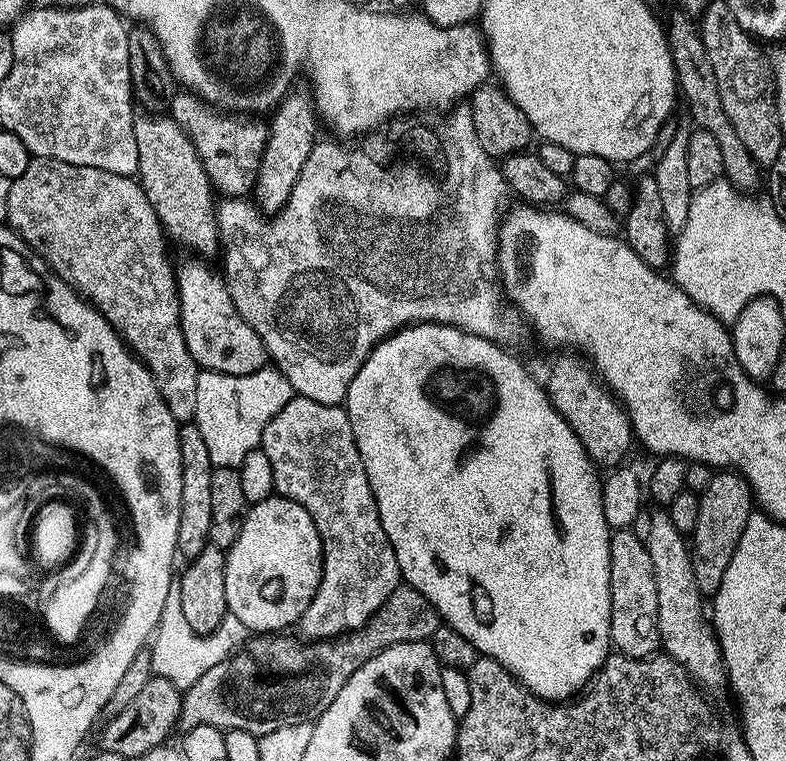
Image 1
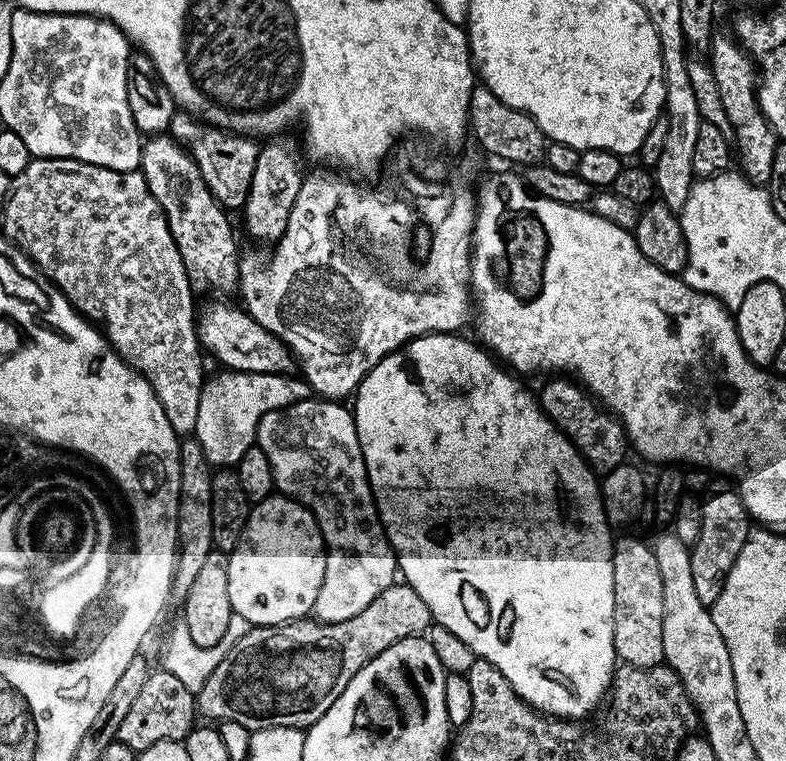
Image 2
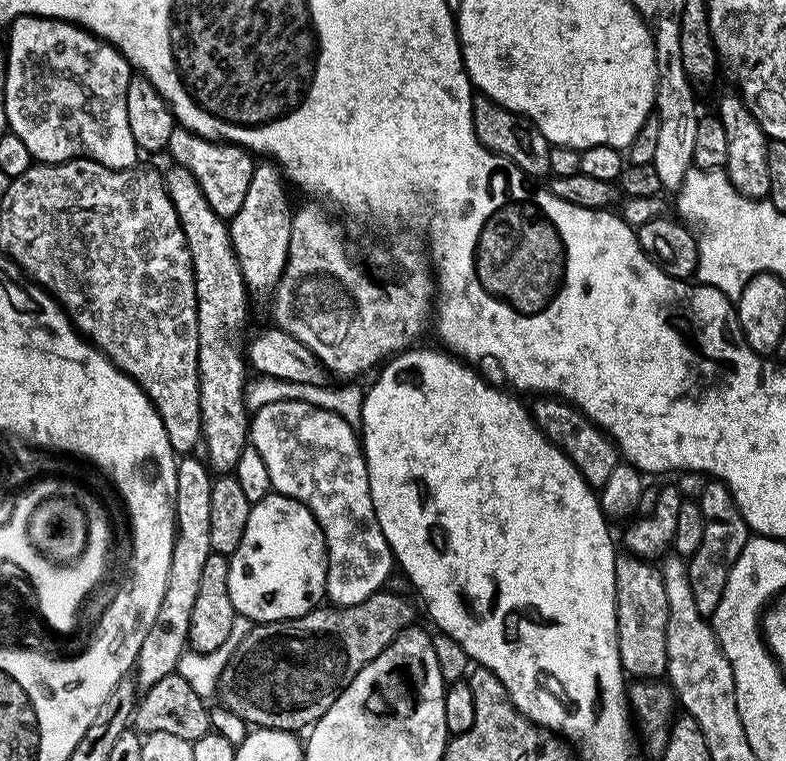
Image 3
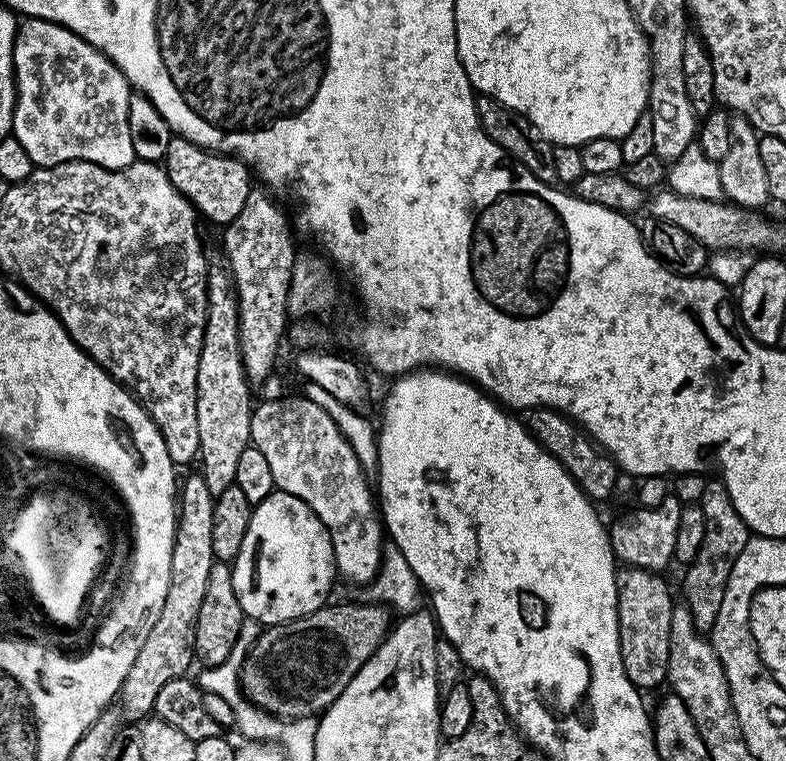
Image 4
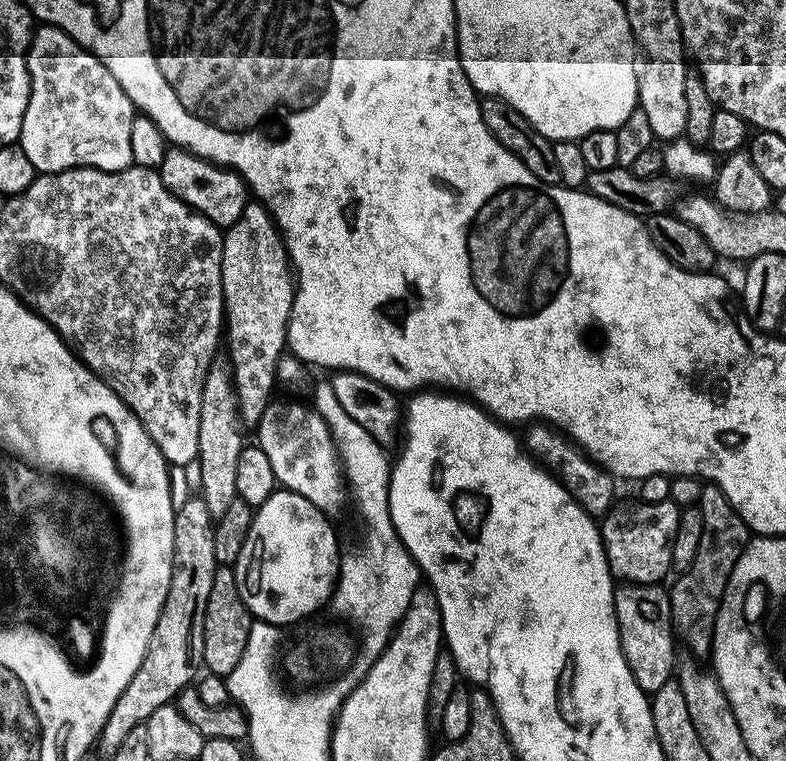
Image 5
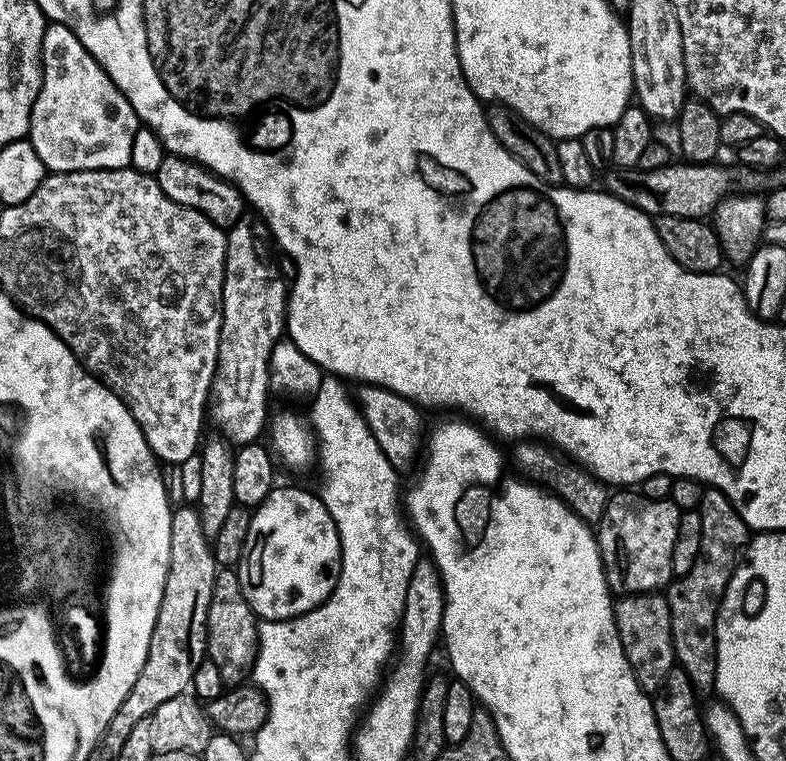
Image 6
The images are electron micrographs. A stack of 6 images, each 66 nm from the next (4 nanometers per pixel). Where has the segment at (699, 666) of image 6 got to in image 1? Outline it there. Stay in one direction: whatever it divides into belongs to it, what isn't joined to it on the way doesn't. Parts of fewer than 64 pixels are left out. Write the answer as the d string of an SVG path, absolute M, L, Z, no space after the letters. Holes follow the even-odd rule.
M731 470L713 471L710 486L706 486L706 490L699 493L699 497L698 526L694 526L690 534L690 551L694 582L701 597L712 598L722 586L722 578L726 578L730 558L734 558L734 550L738 550L738 542L746 530L746 522L752 517L754 497L746 478Z

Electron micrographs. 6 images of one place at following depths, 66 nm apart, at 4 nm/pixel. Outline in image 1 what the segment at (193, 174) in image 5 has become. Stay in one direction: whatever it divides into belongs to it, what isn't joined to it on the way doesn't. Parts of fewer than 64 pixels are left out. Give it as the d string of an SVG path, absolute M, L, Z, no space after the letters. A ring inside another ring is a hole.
M187 90L177 91L176 95L172 97L170 115L174 122L178 122L178 126L182 126L186 138L190 138L190 142L206 170L208 181L212 183L213 189L221 197L244 198L255 189L258 166L262 162L262 150L266 150L266 138L268 137L268 126L263 119L252 114L225 112Z

